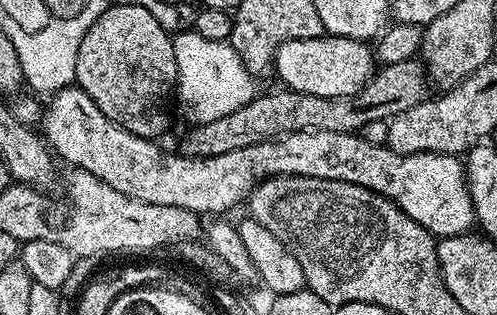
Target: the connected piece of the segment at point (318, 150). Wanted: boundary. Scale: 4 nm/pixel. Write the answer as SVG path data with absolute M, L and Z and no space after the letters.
M78 86L62 88L50 100L51 105L48 103L43 109L41 132L52 153L60 161L63 159L67 164L76 164L74 167L78 171L101 178L101 182L113 186L113 190L121 190L121 194L129 194L129 198L137 198L146 204L177 206L196 214L227 214L223 212L237 207L242 200L244 203L261 180L270 180L272 176L308 176L333 182L349 182L353 186L373 190L393 201L401 211L409 214L409 218L413 218L413 222L417 222L436 238L459 236L463 232L472 231L477 224L471 186L467 183L464 161L459 156L442 156L436 152L406 156L397 154L392 148L369 142L361 134L333 133L328 130L289 133L282 139L245 146L231 153L217 154L216 157L189 157L182 154L166 156L155 140L135 136L105 118L105 114L97 110L97 102L93 102L93 98L89 98L89 94L85 94L85 90Z

